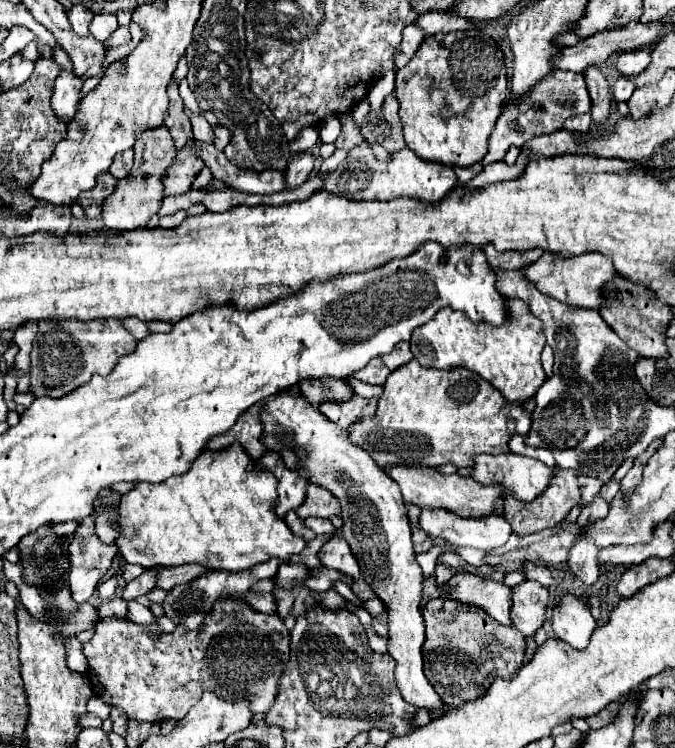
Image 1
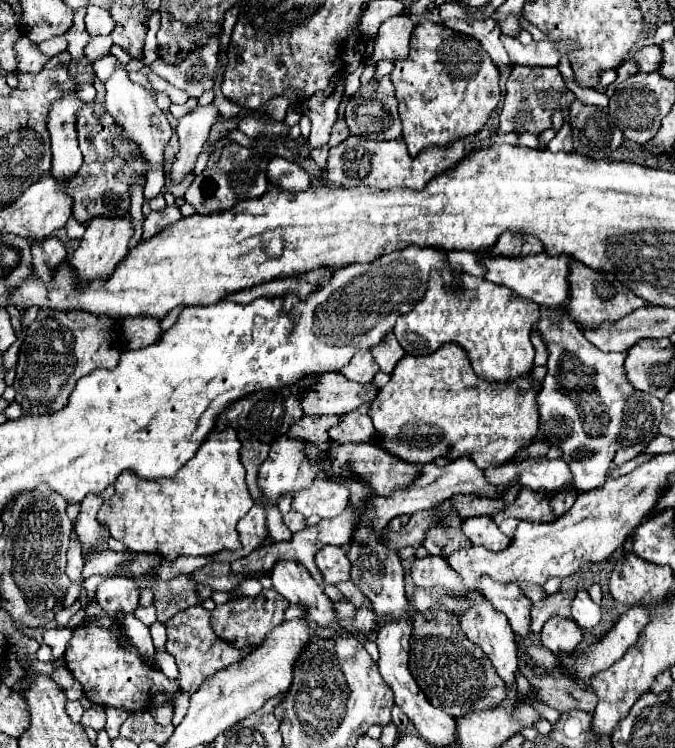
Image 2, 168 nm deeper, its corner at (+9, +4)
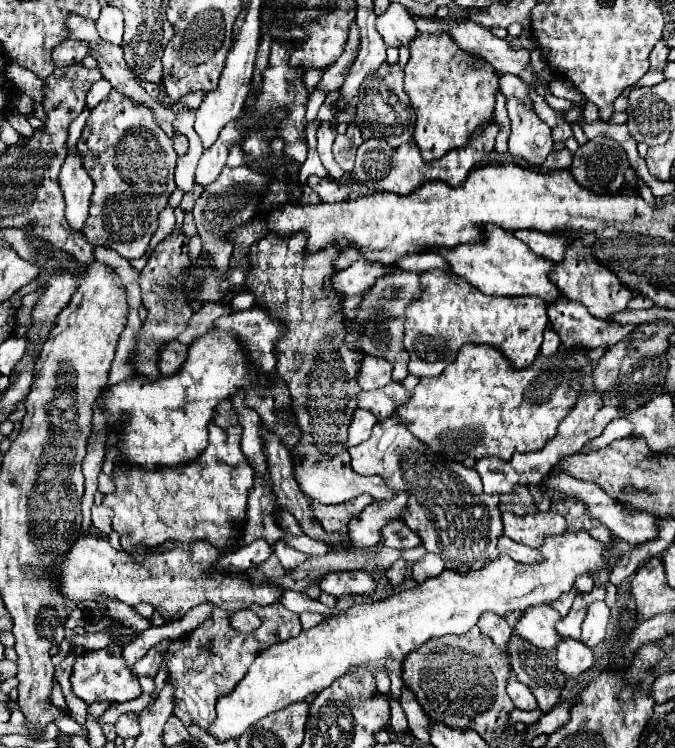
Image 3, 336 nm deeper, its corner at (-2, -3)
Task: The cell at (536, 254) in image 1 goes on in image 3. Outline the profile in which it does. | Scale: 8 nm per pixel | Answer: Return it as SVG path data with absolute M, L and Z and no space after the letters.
M516 230L514 236L522 240L536 256L560 262L564 256L564 250L568 246L568 238L560 234L548 234L548 232L536 232L536 230Z

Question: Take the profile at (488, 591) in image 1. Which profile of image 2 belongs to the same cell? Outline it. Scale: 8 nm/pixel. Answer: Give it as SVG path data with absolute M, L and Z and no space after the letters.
M481 577L479 587L483 595L495 605L495 609L503 611L511 623L515 635L525 637L529 633L529 605L531 601L517 589L515 583L497 583L491 577Z

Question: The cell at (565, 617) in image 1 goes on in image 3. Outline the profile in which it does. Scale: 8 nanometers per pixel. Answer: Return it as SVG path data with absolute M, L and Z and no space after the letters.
M564 638L556 648L556 668L564 676L570 676L570 678L580 676L592 666L592 662L594 662L592 650L588 650L588 646L578 640Z

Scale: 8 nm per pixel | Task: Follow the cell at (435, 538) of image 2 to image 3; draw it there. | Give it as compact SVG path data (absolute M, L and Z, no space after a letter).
M394 416L380 420L366 442L350 448L350 456L354 472L380 476L392 492L408 494L406 514L402 514L404 524L424 540L426 552L442 556L448 570L470 572L498 558L496 544L502 536L500 500L498 494L484 494L474 468L466 468L430 450Z

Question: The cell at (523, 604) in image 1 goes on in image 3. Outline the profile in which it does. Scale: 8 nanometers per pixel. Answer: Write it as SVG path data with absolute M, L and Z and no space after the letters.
M594 586L592 592L588 594L582 594L582 596L576 596L570 612L566 614L566 618L562 618L558 624L556 624L556 630L560 636L564 638L574 638L578 640L580 638L580 626L584 622L584 616L588 612L588 606L594 602L594 600L604 600L604 586Z

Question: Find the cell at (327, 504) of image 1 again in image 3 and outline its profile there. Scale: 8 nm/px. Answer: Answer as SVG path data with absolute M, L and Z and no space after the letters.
M362 494L350 502L342 502L336 506L322 506L322 504L314 504L314 516L318 518L318 522L322 524L322 528L326 532L348 532L348 522L352 518L358 518L360 512L370 506L374 502L372 496Z

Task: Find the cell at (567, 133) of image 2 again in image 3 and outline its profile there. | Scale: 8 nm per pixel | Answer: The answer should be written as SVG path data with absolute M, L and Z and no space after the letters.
M560 150L560 152L550 152L548 158L544 160L544 164L540 166L542 172L552 172L552 170L570 170L570 164L572 164L572 154L566 150Z

